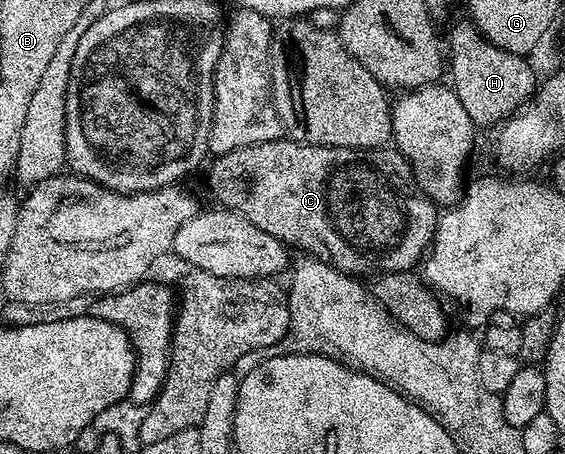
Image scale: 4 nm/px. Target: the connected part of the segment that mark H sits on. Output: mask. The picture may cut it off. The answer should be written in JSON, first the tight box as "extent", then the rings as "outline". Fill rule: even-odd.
{"extent":[446,21,538,128],"outline":[[[465,21],[454,24],[448,39],[446,35],[446,47],[450,52],[450,71],[452,67],[450,86],[456,92],[458,101],[462,101],[466,113],[470,113],[470,121],[476,124],[477,128],[495,128],[509,115],[515,115],[535,96],[538,78],[536,79],[535,73],[532,72],[529,60],[525,56],[498,49],[489,43],[484,35],[476,30],[475,23]]]}

